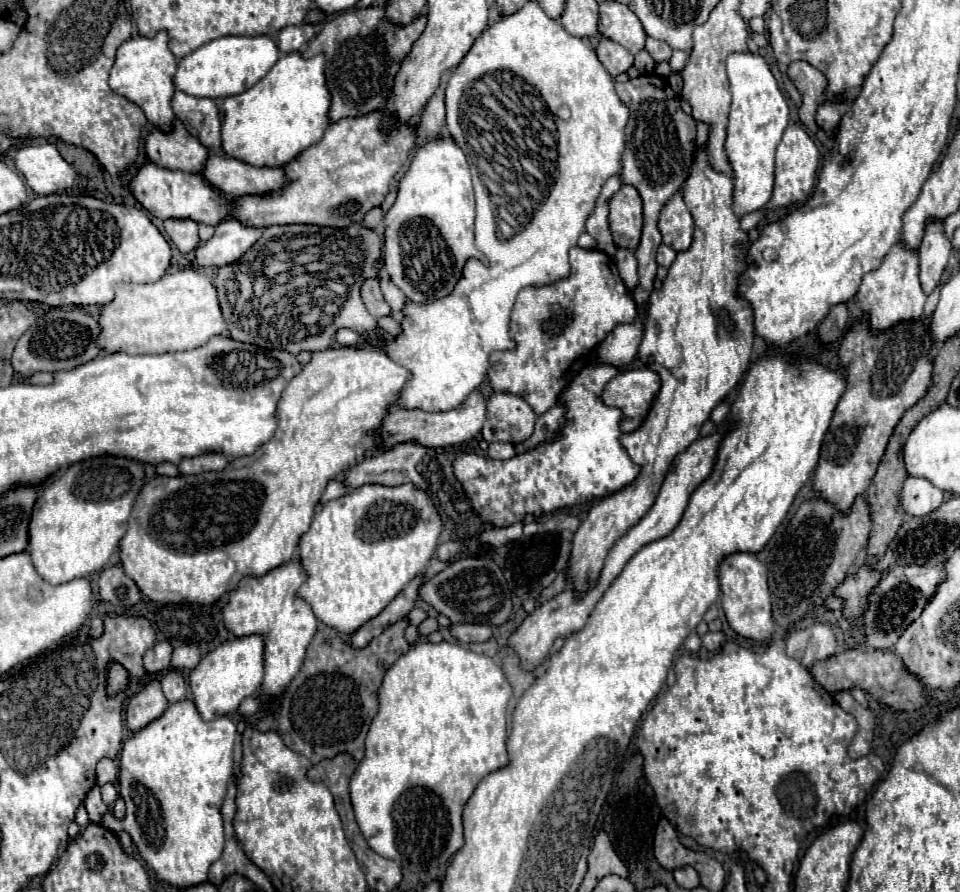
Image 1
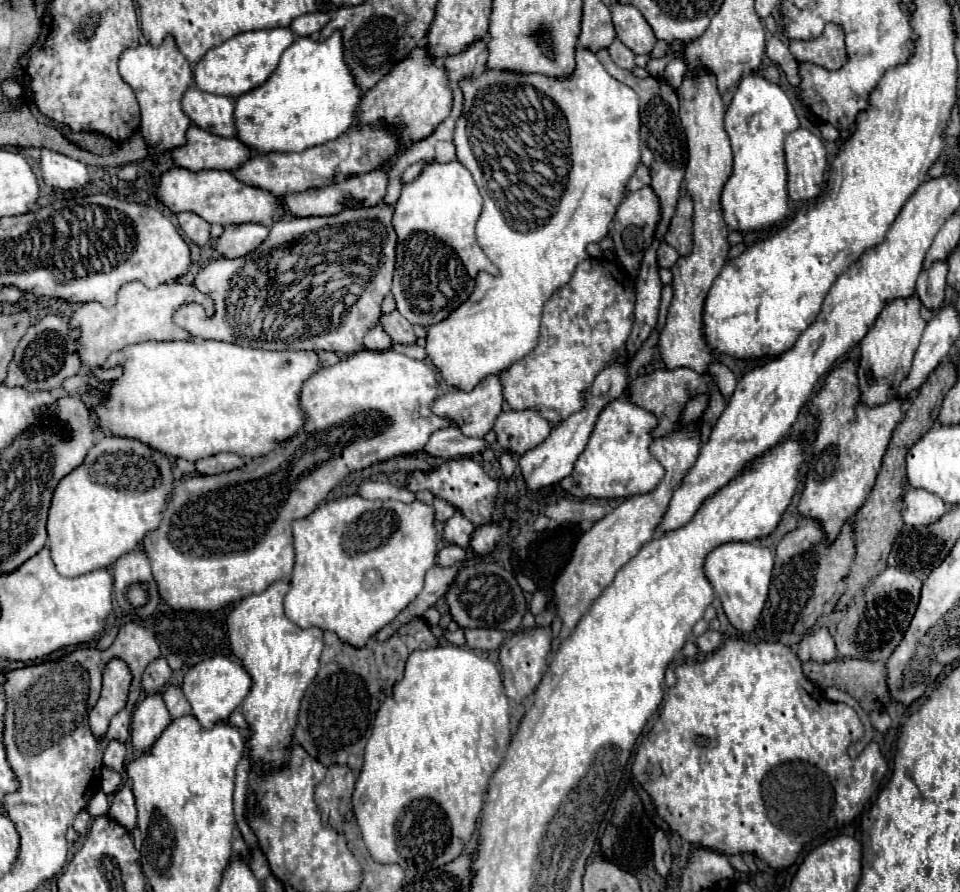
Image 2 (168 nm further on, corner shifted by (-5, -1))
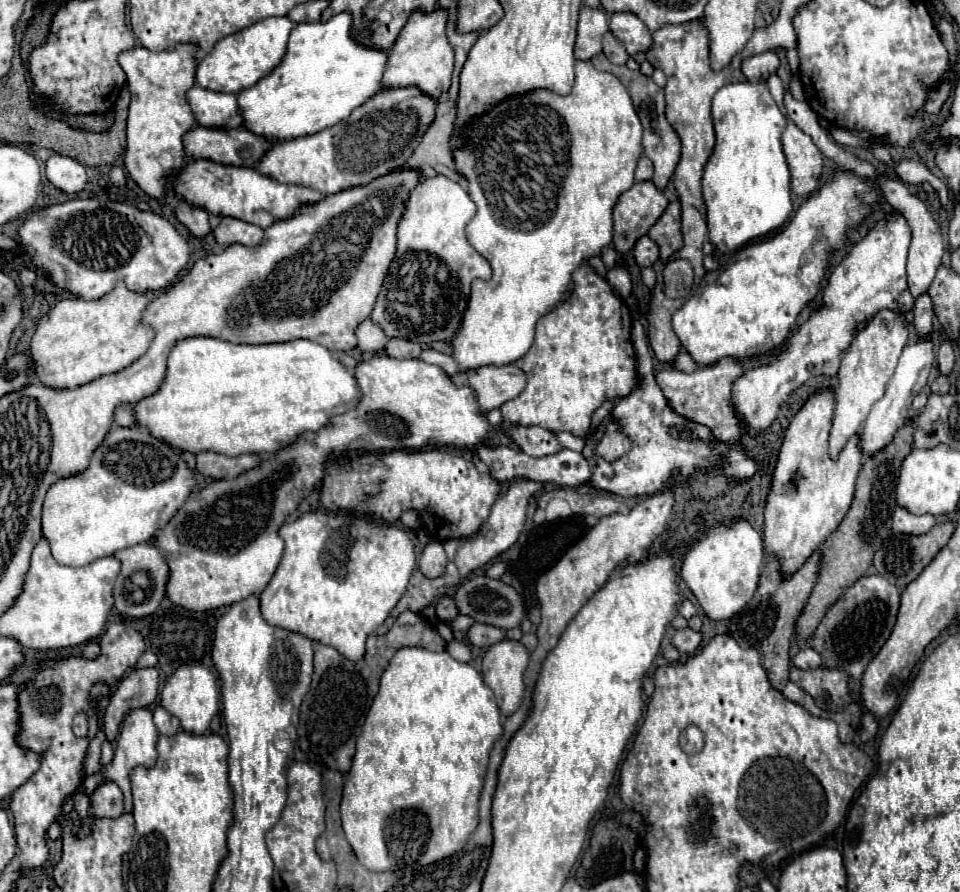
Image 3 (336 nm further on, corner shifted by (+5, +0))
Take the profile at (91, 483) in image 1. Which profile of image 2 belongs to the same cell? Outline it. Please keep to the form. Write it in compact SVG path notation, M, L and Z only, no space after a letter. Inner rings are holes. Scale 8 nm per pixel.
M99 438L83 464L57 484L51 498L47 534L57 572L69 578L89 574L135 550L143 536L159 526L171 488L173 462L167 456L137 440Z

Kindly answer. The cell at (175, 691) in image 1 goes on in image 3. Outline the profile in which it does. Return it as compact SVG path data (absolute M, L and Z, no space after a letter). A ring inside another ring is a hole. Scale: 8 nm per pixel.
M161 705L155 707L153 721L155 721L155 727L159 729L161 735L175 735L179 731L179 719L169 715Z

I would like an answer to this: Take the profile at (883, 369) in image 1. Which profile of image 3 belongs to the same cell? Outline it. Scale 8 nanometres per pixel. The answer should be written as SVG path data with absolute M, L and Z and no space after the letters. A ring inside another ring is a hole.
M831 391L813 395L793 417L779 449L765 505L763 543L767 553L779 559L779 571L783 571L783 575L793 575L813 555L813 551L817 551L827 535L839 527L853 501L855 479L861 469L863 453L859 449L859 439L851 437L847 447L839 453L839 459L829 459L827 437L831 431L833 407L835 401Z

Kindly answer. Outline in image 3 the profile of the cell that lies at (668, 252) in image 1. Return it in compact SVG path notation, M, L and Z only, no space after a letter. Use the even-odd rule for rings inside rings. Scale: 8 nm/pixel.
M643 235L637 239L637 243L633 247L633 255L635 255L635 263L639 267L651 267L659 259L659 247L655 241L651 241L647 235Z

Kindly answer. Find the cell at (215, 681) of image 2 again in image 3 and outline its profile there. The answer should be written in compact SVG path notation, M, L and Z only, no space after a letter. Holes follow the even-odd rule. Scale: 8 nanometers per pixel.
M183 665L183 667L179 667L169 677L169 681L165 683L165 687L161 691L161 705L165 707L167 713L171 713L179 719L181 727L187 733L193 733L193 735L207 733L211 719L219 711L219 693L217 693L215 675L209 669L205 669L203 665Z

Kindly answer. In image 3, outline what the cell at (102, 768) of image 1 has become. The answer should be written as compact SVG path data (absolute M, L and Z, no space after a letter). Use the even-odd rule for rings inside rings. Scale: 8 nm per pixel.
M133 669L125 675L105 709L105 737L113 741L119 733L123 715L139 707L151 707L157 701L157 693L159 673L155 669Z

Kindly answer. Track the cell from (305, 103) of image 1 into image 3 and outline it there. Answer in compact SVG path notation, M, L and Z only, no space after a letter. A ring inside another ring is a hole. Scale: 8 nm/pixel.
M337 13L325 23L297 23L289 37L287 55L279 67L237 95L247 129L255 131L257 135L267 135L267 139L295 139L299 135L311 135L347 119L353 109L373 97L383 85L381 79L389 53L355 43L351 37L351 25L353 23L349 13Z

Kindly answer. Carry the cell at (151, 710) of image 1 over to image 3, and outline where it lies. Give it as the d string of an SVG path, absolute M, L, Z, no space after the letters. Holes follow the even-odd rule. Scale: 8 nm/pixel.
M135 709L135 711L131 711L131 713L123 719L123 723L121 723L121 733L119 733L119 737L117 737L115 757L111 759L109 765L105 765L105 767L101 769L101 773L103 773L107 779L115 781L115 783L121 787L123 795L127 797L127 805L131 805L131 781L129 781L129 773L131 773L131 769L135 769L135 767L153 767L153 765L155 765L155 761L157 761L157 749L155 749L157 739L159 739L159 733L157 733L157 727L155 727L155 723L153 723L153 715L151 715L149 709Z

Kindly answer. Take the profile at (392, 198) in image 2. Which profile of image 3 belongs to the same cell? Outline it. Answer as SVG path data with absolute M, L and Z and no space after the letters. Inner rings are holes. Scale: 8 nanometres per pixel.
M455 107L433 121L433 125L425 133L421 145L407 159L407 163L403 167L431 165L435 169L437 163L443 163L443 165L453 169L455 161L453 161L453 155L451 155L451 149L449 149L449 139L451 139L451 133L453 133L453 121L455 121Z

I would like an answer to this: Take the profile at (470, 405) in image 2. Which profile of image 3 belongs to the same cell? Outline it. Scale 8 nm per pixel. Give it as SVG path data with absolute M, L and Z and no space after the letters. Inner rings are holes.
M487 365L467 373L453 375L453 381L457 385L473 387L481 409L487 413L495 407L501 407L505 401L517 397L525 387L527 377L523 375L523 371L519 371L517 365Z

